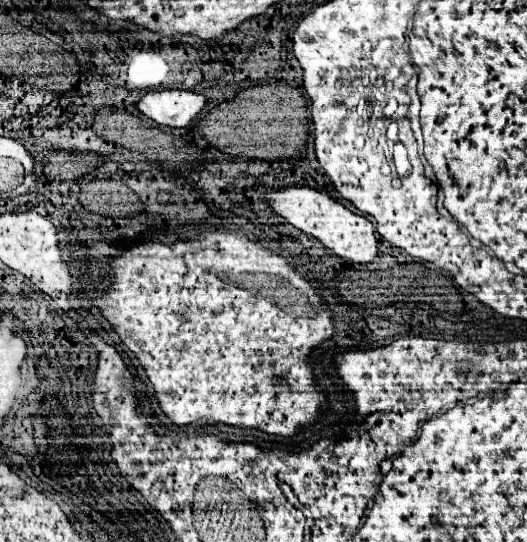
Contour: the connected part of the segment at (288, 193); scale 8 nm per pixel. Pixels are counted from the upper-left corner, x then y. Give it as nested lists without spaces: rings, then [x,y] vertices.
[[[286,186],[276,192],[270,192],[266,200],[270,202],[276,214],[286,218],[298,230],[316,236],[334,254],[358,264],[372,262],[378,256],[378,240],[374,236],[372,222],[360,214],[350,212],[346,206],[342,206],[338,200],[330,198],[328,194],[308,186]]]

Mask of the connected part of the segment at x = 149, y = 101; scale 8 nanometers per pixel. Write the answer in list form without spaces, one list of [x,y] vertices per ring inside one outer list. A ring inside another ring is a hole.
[[[160,90],[146,94],[136,106],[160,126],[186,128],[204,114],[208,100],[192,90]]]

